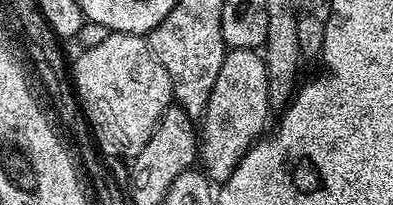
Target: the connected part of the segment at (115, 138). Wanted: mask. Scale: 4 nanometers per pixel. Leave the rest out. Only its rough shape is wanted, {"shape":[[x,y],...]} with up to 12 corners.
{"shape":[[111,32],[72,88],[97,147],[133,158],[172,104],[149,43]]}

